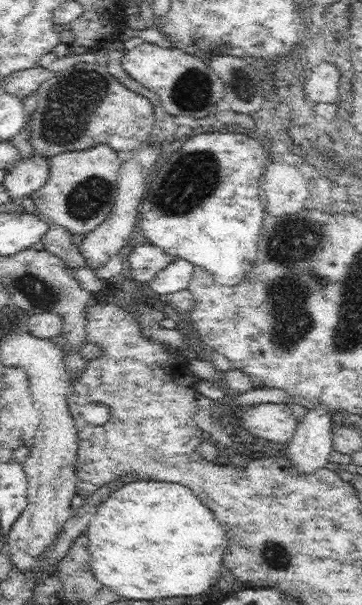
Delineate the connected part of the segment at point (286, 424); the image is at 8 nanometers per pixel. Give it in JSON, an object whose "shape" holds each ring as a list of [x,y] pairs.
{"shape":[[[267,403],[248,407],[242,416],[247,431],[276,443],[291,440],[298,426],[288,404]]]}

